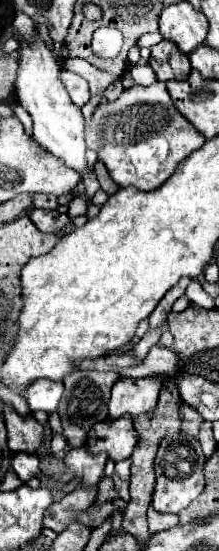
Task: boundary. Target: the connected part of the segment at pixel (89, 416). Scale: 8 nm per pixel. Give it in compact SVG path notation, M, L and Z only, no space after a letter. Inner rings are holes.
M73 371L63 379L65 391L63 399L59 403L59 417L63 423L63 435L69 443L69 447L83 447L87 431L97 423L109 419L107 413L107 403L109 403L109 393L115 381L119 379L117 373L113 371Z

